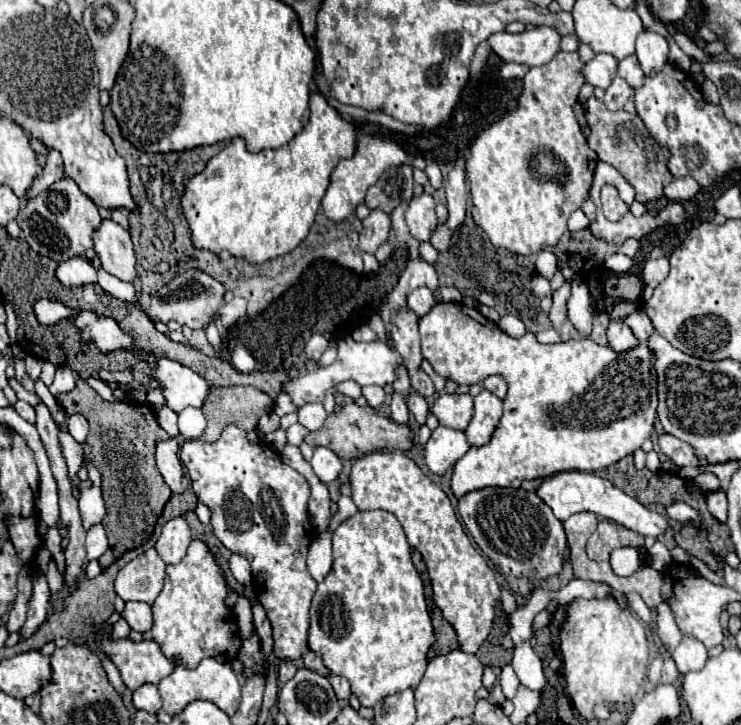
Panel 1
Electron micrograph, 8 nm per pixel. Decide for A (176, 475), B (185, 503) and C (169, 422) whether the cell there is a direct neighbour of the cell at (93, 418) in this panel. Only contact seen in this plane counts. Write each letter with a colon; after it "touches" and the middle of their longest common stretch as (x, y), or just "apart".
A: touches (158, 468)
B: touches (158, 518)
C: touches (160, 425)

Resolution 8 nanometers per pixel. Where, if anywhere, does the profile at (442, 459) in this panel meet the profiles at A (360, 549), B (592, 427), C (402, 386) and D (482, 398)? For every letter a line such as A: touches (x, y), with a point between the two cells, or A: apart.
A: apart
B: touches (461, 457)
C: apart
D: touches (467, 439)

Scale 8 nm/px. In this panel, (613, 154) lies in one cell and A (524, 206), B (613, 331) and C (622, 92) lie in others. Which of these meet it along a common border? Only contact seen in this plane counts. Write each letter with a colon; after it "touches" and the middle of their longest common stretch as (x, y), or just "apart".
A: touches (591, 149)
B: apart
C: touches (610, 109)

